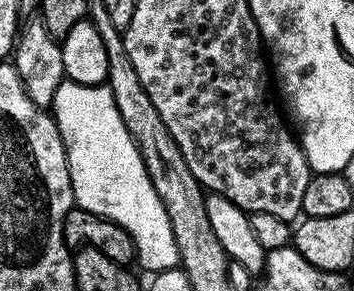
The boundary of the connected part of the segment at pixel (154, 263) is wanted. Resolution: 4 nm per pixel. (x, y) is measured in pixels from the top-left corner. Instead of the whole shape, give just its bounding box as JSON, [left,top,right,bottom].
[52,80,179,272]

